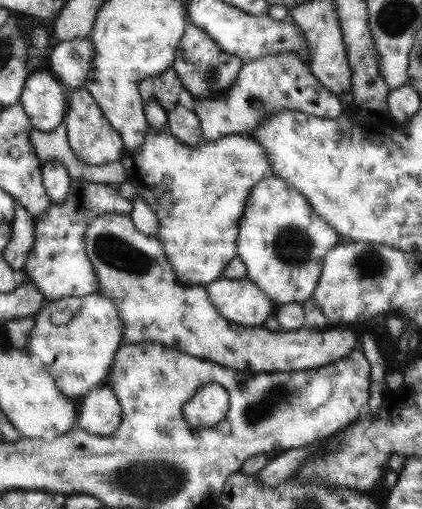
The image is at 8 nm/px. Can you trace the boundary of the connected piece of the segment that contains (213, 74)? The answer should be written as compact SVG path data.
M189 21L177 45L176 57L171 67L192 97L211 98L227 91L237 80L238 72L244 63L240 56L221 50L204 30Z

